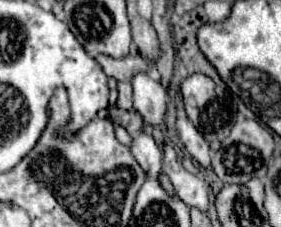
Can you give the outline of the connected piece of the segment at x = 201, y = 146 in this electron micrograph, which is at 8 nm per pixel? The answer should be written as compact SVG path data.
M177 111L177 131L185 145L185 149L191 153L191 157L205 169L211 167L211 155L209 155L209 143L199 135L199 131L191 125L185 111Z

